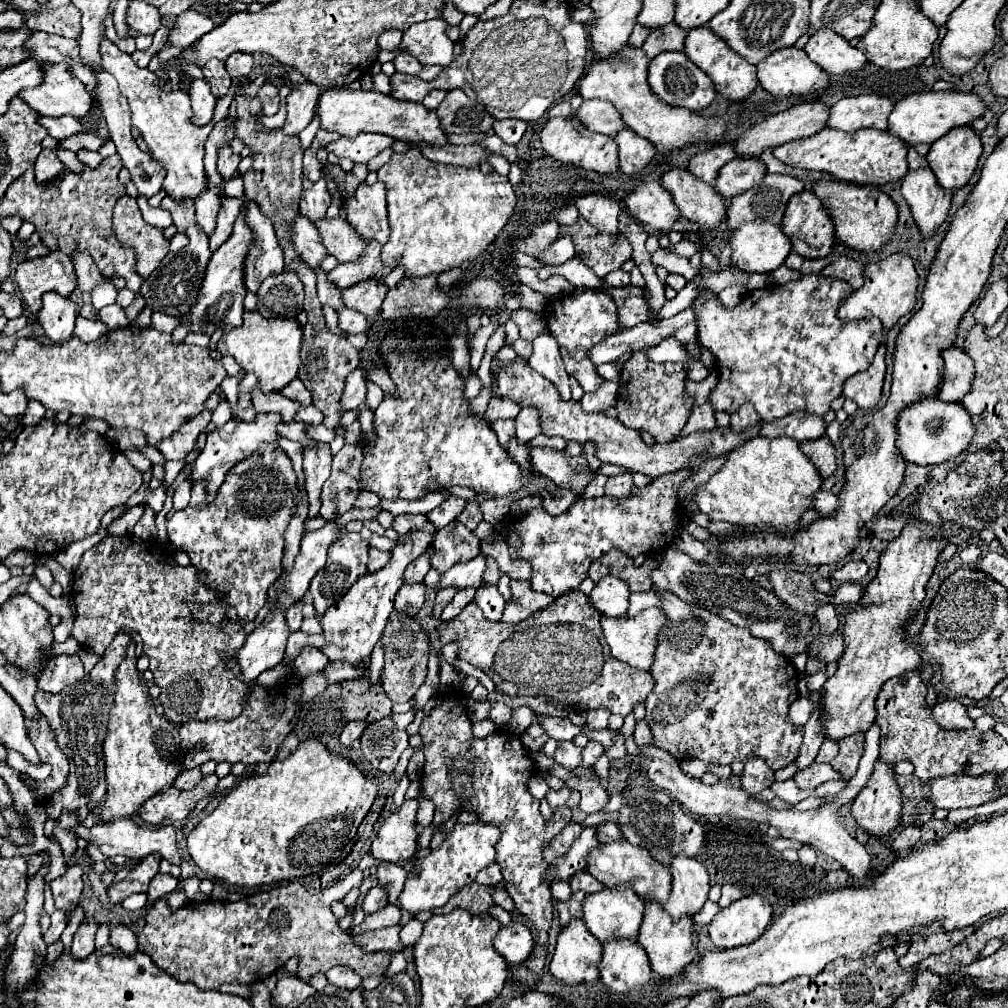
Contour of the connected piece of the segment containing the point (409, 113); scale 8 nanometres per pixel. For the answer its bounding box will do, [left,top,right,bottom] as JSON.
[314,87,448,145]

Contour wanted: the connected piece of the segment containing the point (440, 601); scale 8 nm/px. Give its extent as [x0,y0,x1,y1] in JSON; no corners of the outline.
[432,589,456,617]

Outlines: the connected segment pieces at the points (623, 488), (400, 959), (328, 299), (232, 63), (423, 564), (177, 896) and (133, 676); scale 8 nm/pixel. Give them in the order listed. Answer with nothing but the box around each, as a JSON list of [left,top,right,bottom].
[[606,473,632,499],[386,951,407,975],[312,267,342,309],[226,53,252,77],[404,549,432,585],[166,890,189,911],[100,641,184,823]]

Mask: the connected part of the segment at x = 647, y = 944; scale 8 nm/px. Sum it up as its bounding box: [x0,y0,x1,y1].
[638,901,698,979]

